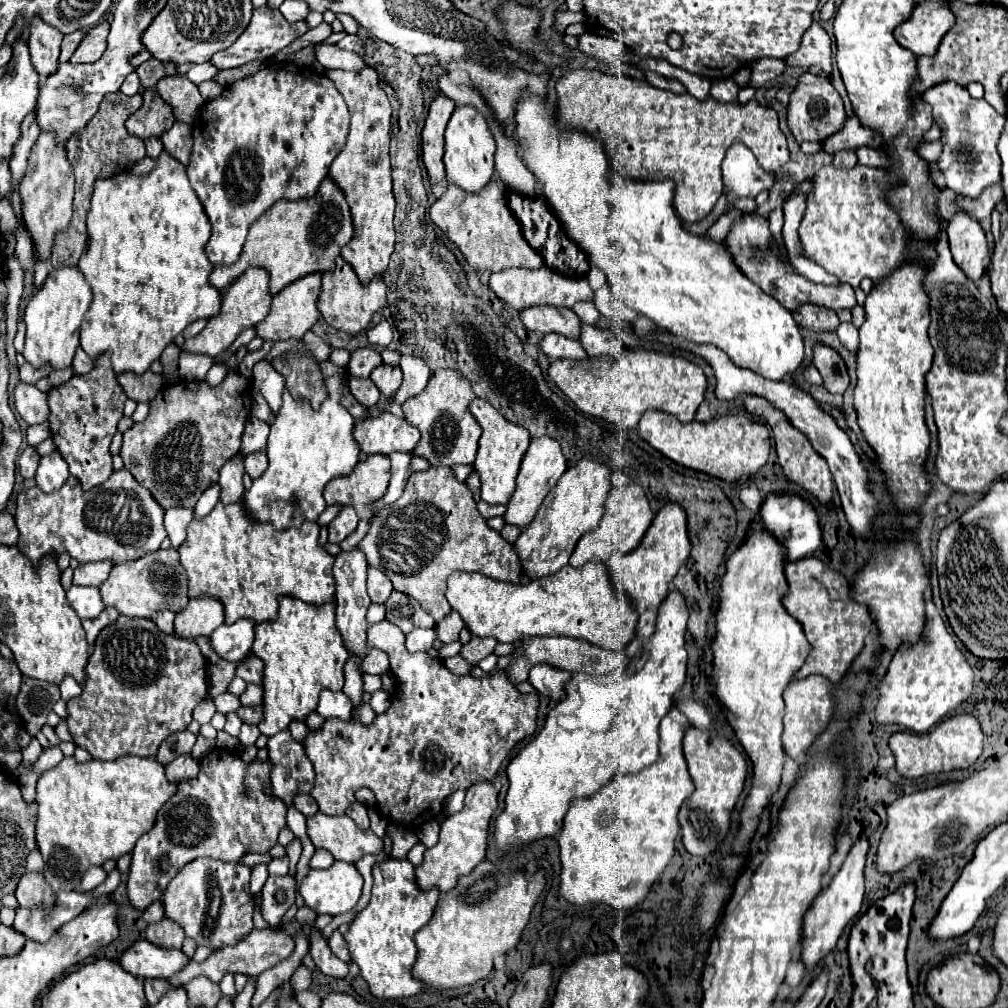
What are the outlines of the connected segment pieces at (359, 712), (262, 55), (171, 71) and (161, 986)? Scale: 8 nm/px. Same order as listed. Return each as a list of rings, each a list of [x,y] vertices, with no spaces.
[[[362,703],[354,712],[358,720],[364,725],[371,724],[376,716],[376,713],[372,710],[370,704],[366,703]]]
[[[256,8],[254,10],[254,16],[252,16],[252,22],[248,24],[248,28],[240,34],[240,38],[224,52],[218,52],[216,56],[212,56],[212,64],[218,68],[218,70],[226,70],[226,68],[236,68],[236,66],[242,66],[242,64],[248,64],[252,60],[266,60],[266,58],[272,58],[274,54],[278,54],[280,50],[288,48],[294,40],[298,40],[300,36],[304,36],[308,32],[308,24],[304,20],[300,22],[288,22],[280,10],[274,10],[274,8]]]
[[[148,58],[146,62],[142,62],[136,72],[140,76],[140,84],[142,88],[154,88],[158,84],[160,78],[164,76],[174,76],[176,74],[178,64],[176,62],[160,62],[154,58]]]
[[[148,978],[144,982],[144,990],[146,990],[146,998],[148,998],[148,1004],[156,1004],[156,1000],[160,1000],[160,996],[164,996],[164,992],[168,992],[170,988],[170,982],[164,980],[164,978]]]

